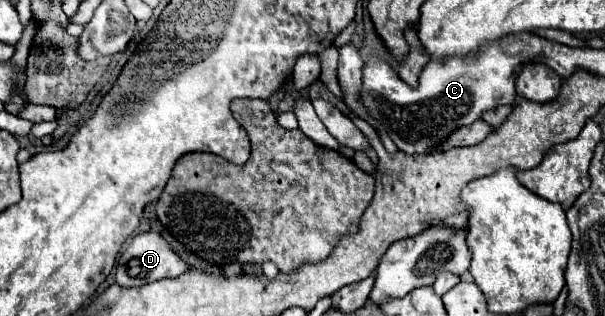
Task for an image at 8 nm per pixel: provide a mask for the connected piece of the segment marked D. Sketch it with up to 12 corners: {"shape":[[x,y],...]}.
{"shape":[[158,232],[134,236],[116,282],[144,286],[190,270]]}

